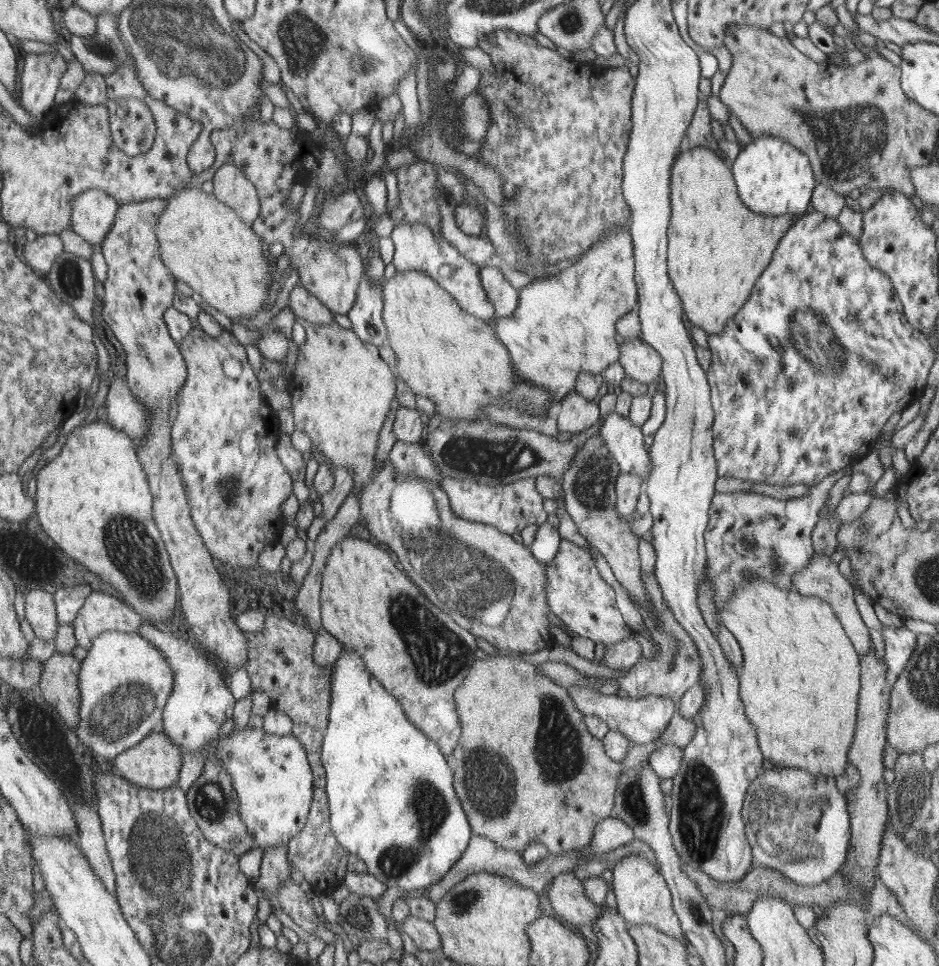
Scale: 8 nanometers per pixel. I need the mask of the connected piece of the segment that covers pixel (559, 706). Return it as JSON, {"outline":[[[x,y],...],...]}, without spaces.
{"outline":[[[507,651],[472,664],[456,691],[456,708],[462,724],[460,748],[456,747],[447,757],[452,771],[456,768],[456,792],[460,792],[460,800],[464,800],[464,812],[474,834],[492,840],[495,847],[506,852],[522,853],[533,841],[544,844],[550,855],[588,846],[598,822],[610,817],[615,808],[616,788],[622,770],[640,770],[649,766],[648,758],[658,746],[673,745],[683,749],[695,738],[696,731],[694,717],[684,718],[676,711],[668,729],[656,741],[635,743],[622,762],[618,762],[604,752],[602,739],[586,732],[584,713],[576,708],[567,689],[554,683],[551,677],[544,676],[540,664],[528,663],[520,653]]]}

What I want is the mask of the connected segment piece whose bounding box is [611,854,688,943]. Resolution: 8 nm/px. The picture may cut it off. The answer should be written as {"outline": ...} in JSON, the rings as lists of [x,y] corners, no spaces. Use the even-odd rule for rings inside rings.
{"outline":[[[630,854],[630,856],[618,861],[611,872],[617,910],[624,917],[628,926],[650,924],[650,927],[676,938],[679,942],[688,942],[686,934],[683,932],[682,922],[675,912],[671,889],[666,886],[664,878],[654,870],[654,866],[646,856]]]}

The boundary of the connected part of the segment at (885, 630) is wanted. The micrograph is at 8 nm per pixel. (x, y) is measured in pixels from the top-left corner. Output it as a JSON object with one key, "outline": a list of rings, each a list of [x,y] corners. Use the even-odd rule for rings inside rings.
{"outline":[[[883,626],[881,635],[885,644],[885,660],[888,664],[888,681],[894,685],[902,674],[908,659],[914,652],[917,635],[905,626]]]}

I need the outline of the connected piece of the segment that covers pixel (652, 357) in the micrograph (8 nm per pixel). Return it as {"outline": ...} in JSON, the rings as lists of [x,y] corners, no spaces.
{"outline":[[[641,337],[627,339],[619,350],[619,361],[626,376],[653,387],[663,370],[660,352]]]}

